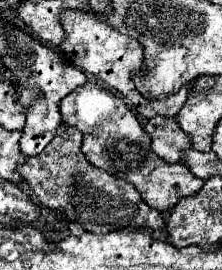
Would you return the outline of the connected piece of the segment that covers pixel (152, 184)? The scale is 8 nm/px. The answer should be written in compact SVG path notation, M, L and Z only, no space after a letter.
M86 82L78 90L70 92L60 102L62 122L78 128L84 134L82 152L90 164L96 168L128 180L140 192L142 200L160 212L172 210L182 198L198 192L202 188L202 180L198 180L182 162L164 162L150 148L150 136L142 130L136 116L126 108L122 98L114 96L106 88L96 82Z

